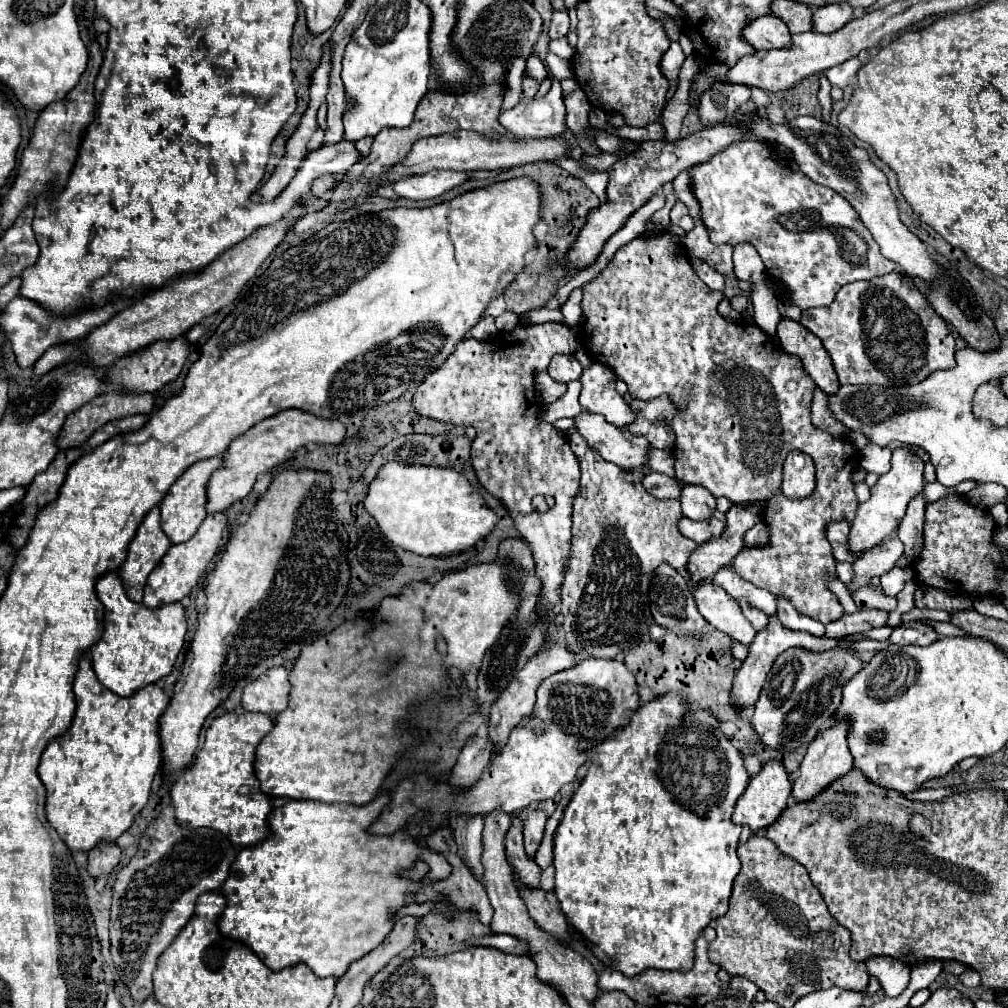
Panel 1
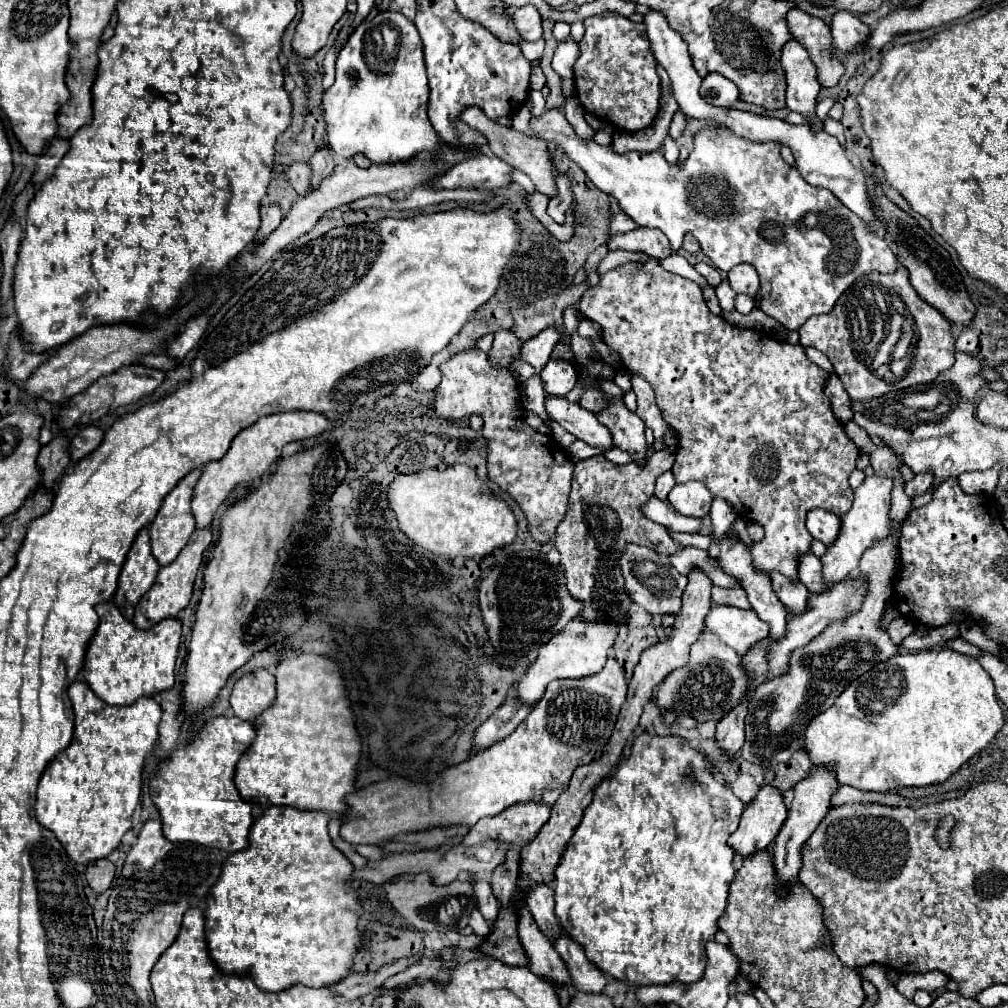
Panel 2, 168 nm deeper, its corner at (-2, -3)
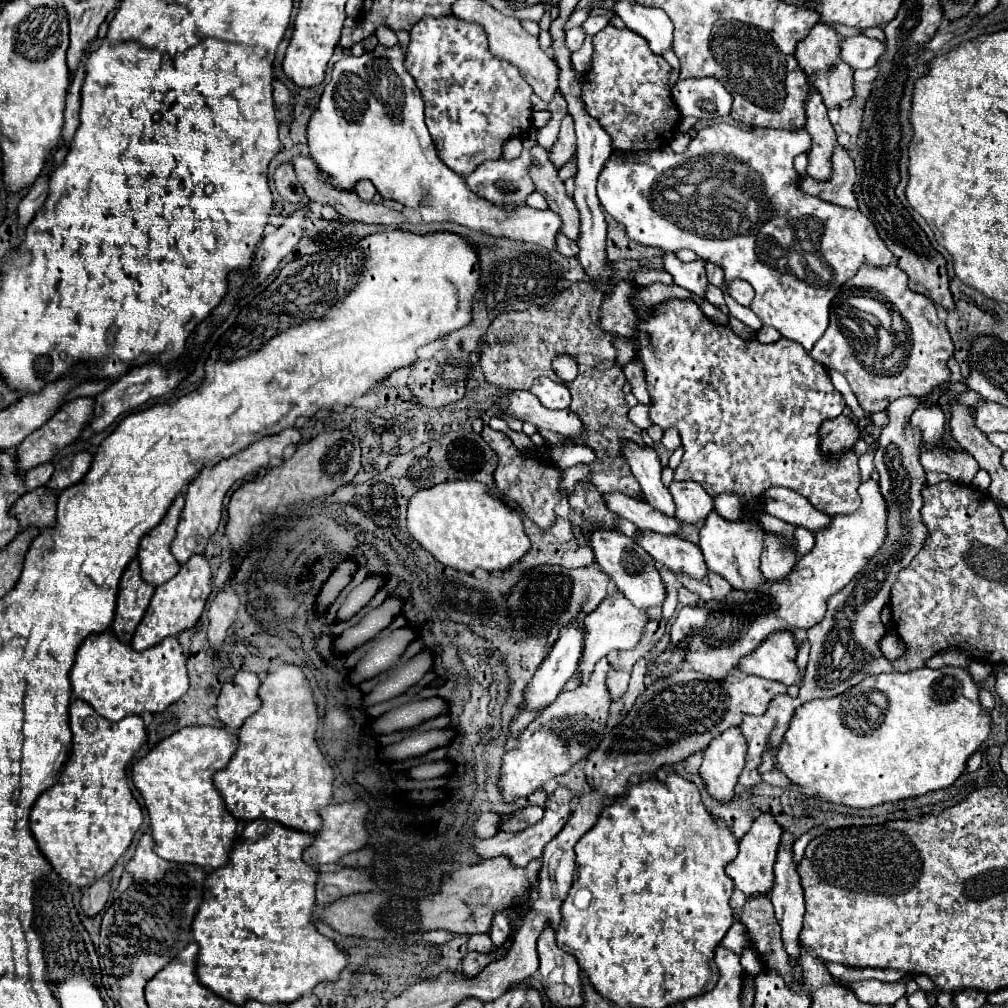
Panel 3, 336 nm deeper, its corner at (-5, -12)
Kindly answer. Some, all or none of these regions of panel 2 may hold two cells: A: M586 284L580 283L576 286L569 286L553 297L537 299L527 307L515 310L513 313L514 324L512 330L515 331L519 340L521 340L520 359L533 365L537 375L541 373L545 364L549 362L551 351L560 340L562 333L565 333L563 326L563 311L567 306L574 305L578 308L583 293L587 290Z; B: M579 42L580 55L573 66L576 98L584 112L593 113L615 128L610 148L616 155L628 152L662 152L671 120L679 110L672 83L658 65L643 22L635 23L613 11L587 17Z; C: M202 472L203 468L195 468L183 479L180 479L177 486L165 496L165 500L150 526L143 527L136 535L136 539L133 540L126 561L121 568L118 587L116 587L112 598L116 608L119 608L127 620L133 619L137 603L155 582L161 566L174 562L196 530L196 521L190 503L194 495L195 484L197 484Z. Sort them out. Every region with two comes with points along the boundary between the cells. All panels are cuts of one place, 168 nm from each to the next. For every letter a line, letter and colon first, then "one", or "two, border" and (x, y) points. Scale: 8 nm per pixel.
A: two, border (561, 334), (554, 325), (549, 325), (530, 339), (527, 338), (522, 344)
B: two, border (658, 65), (656, 72), (660, 80), (660, 99), (654, 120), (640, 130), (615, 131)
C: two, border (150, 526), (151, 554), (160, 566)

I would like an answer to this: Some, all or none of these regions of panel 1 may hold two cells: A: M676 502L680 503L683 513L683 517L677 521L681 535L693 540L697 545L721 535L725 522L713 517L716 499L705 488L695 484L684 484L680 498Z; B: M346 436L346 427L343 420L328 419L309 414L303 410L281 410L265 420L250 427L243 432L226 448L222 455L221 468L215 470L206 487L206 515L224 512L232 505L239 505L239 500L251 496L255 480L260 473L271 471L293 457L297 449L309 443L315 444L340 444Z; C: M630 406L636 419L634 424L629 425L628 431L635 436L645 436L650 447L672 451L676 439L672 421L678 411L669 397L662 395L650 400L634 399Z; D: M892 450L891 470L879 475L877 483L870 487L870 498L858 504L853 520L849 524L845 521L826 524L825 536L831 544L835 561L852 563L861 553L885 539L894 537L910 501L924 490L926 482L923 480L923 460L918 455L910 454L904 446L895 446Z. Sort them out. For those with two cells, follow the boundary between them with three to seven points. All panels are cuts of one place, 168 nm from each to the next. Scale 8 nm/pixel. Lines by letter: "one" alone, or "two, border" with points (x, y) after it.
A: two, border (683, 517), (695, 520), (706, 519), (709, 516), (712, 517)
B: one
C: one
D: two, border (849, 524), (847, 535), (848, 549), (853, 554), (859, 554)

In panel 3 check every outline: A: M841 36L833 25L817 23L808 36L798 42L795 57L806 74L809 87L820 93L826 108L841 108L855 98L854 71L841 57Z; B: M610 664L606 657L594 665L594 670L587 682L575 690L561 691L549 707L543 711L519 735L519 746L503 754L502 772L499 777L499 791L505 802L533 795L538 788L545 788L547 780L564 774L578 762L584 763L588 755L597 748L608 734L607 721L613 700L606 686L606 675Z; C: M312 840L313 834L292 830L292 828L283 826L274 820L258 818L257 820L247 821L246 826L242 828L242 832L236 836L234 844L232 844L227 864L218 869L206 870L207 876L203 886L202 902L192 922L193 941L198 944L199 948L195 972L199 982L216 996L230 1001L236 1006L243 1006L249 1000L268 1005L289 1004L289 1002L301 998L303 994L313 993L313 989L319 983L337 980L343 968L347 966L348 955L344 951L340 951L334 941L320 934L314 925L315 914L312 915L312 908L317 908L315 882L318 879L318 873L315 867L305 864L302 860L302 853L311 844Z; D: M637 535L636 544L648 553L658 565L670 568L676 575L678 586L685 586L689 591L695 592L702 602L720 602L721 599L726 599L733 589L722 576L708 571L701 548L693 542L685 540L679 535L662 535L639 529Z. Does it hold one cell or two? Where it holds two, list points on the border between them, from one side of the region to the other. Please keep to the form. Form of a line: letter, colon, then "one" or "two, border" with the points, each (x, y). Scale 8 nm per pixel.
A: one
B: one
C: one
D: two, border (709, 571), (701, 579), (692, 578), (684, 573), (676, 575)

